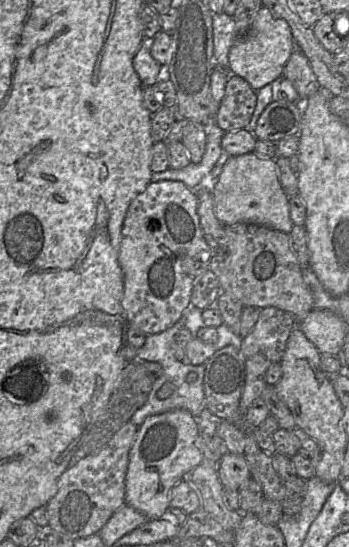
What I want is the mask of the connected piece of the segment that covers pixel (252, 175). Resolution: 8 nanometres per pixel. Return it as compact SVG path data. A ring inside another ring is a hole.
M255 152L231 156L218 177L210 186L214 201L214 212L217 219L224 225L237 223L253 223L266 226L289 234L294 226L289 212L289 197L280 183L276 160L262 158Z

